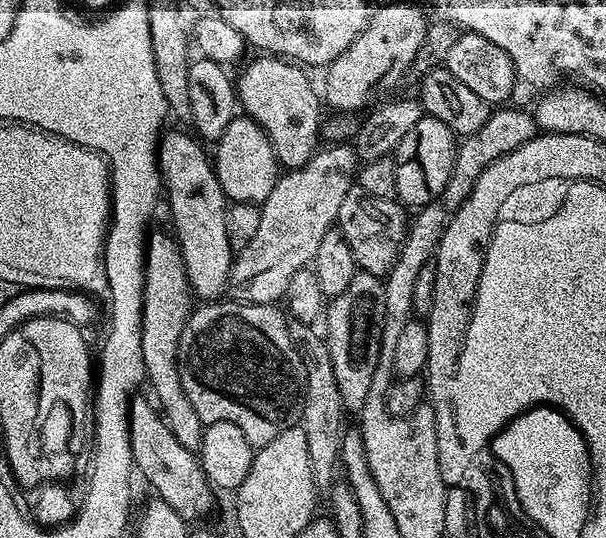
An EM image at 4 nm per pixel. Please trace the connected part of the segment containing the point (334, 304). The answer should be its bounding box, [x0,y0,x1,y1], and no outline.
[324,270,384,413]

